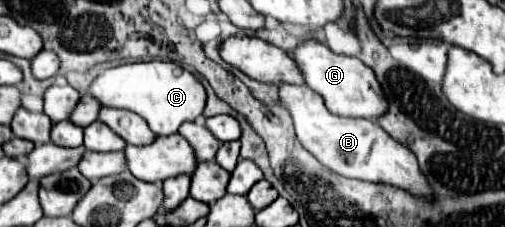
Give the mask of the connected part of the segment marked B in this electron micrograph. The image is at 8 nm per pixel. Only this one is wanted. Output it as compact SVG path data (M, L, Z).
M279 84L279 102L291 114L295 134L305 150L309 150L323 166L345 176L367 182L385 182L397 188L405 188L411 194L427 196L431 188L417 166L417 158L409 148L387 136L375 120L367 118L343 118L331 114L323 106L323 98L305 84Z

